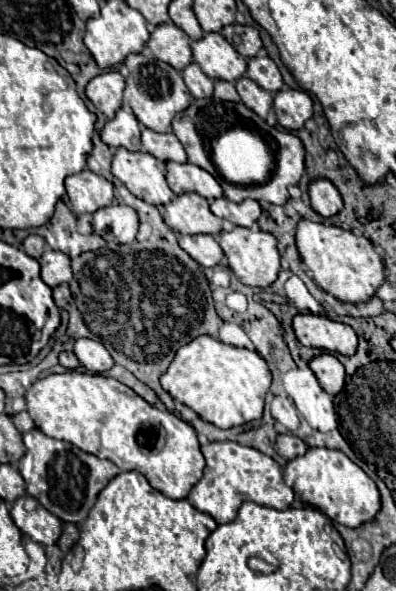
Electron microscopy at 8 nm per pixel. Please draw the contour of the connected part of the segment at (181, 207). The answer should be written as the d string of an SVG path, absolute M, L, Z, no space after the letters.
M184 193L164 205L164 223L182 235L218 235L222 231L222 219L216 217L208 201L196 193Z

